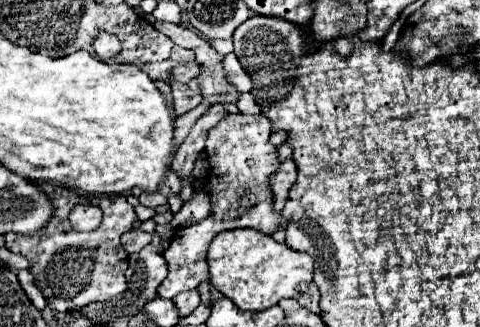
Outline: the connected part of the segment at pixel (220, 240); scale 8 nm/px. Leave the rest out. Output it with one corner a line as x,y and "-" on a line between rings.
243,228
219,232
207,254
209,282
241,310
267,310
281,298
297,298
297,286
313,280
313,258
307,252
295,252
287,244
275,242
259,230

